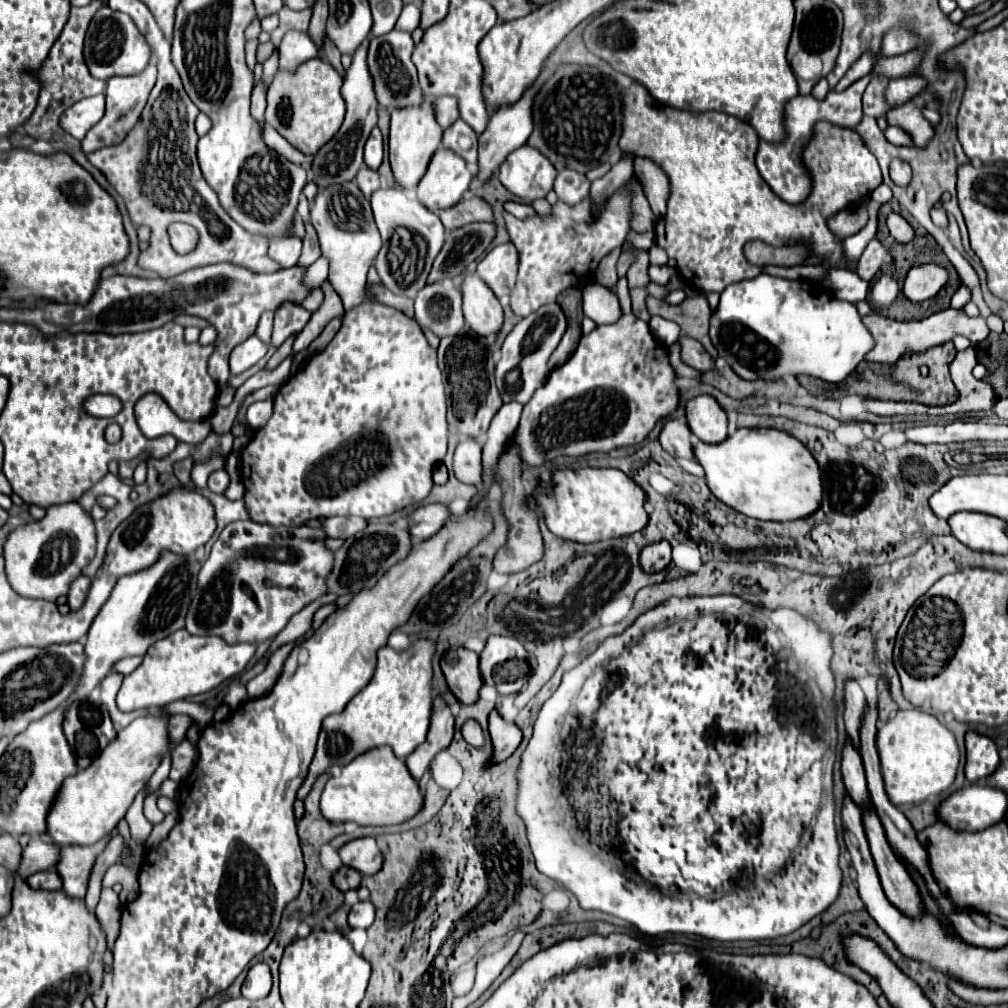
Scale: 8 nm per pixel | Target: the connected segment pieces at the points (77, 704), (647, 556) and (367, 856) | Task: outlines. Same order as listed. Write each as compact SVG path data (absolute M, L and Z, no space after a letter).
M73 701L65 709L63 733L77 759L93 759L115 737L107 709L93 701Z
M659 541L657 545L647 545L641 551L641 569L645 573L663 571L671 563L671 545L667 541Z
M373 837L345 843L339 849L339 857L343 865L359 871L361 875L373 875L377 873L377 869L381 869L381 851Z

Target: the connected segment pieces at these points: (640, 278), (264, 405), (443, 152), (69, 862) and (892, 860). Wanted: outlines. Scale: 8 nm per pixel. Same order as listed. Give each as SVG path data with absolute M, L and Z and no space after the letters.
M639 251L635 263L629 267L627 271L627 279L629 279L629 289L633 287L647 287L649 285L649 275L647 275L647 269L649 269L649 261L647 261L647 251Z
M269 399L267 401L257 401L247 409L247 423L253 429L260 429L269 421L271 411L273 411L273 403Z
M437 149L425 177L417 185L417 199L429 209L449 209L467 191L473 175L465 161L447 149Z
M111 835L103 837L93 845L69 845L69 849L61 849L61 861L57 865L57 873L63 879L63 891L69 897L85 897L91 869L95 865L97 855L105 849Z
M863 807L861 813L863 813L863 827L873 855L873 863L881 877L881 885L887 899L909 917L923 915L921 897L917 897L917 885L913 885L913 879L909 877L909 871L901 865L899 857L895 857L885 837L885 829L881 829L881 821L877 813L869 807Z

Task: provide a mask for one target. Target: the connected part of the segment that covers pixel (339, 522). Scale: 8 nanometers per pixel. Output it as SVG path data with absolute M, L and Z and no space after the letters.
M329 517L323 521L323 531L329 537L341 537L349 539L355 533L363 531L367 527L367 521L363 517Z

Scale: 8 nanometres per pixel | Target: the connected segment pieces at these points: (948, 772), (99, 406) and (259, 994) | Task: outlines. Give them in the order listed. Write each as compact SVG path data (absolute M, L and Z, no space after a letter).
M917 709L897 711L897 715L877 731L877 751L881 759L885 791L893 805L919 803L929 795L943 793L955 781L959 765L955 737L929 713Z
M93 395L85 401L85 409L95 417L115 417L123 409L123 403L113 395Z
M255 963L249 973L247 973L247 979L243 983L243 989L241 993L255 1001L255 999L263 999L267 997L271 991L271 971L269 971L269 965L267 963Z

